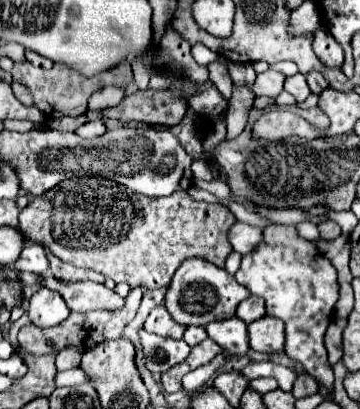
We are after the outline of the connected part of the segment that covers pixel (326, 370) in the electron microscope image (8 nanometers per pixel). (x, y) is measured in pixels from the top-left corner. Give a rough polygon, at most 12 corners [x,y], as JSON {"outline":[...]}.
{"outline":[[273,222],[235,280],[285,322],[285,352],[333,388],[337,270]]}

